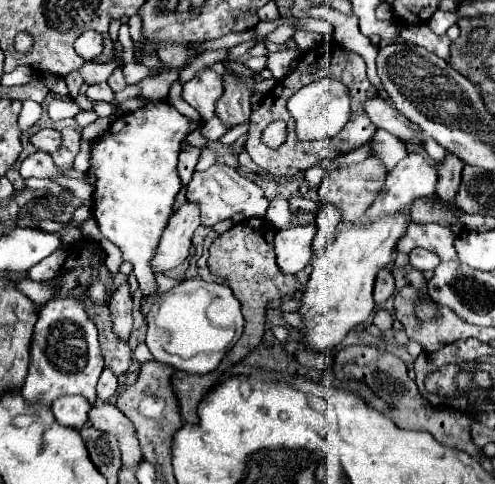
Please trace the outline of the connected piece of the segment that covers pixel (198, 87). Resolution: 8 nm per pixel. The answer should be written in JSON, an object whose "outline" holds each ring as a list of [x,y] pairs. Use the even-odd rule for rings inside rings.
{"outline":[[[202,69],[184,85],[182,97],[194,109],[200,111],[204,121],[208,121],[216,113],[214,105],[216,105],[216,99],[222,95],[222,91],[224,91],[222,77],[218,73],[214,73],[212,69]]]}

